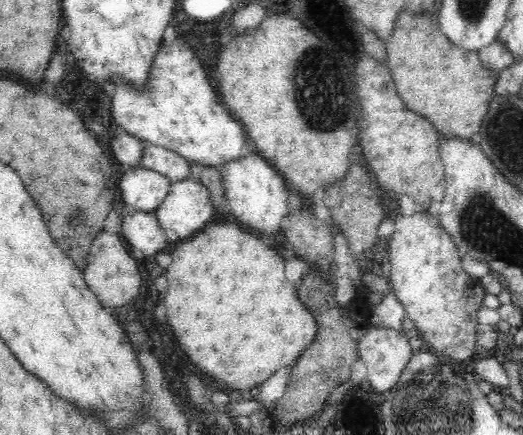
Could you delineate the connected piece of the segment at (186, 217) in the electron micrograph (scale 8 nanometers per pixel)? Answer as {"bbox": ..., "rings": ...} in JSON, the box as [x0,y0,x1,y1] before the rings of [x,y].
{"bbox":[155,178,213,244],"rings":[[[185,178],[171,183],[169,193],[156,209],[155,215],[167,241],[172,244],[191,238],[192,235],[201,231],[213,218],[213,211],[212,199],[209,198],[209,192],[204,184],[197,179]]]}

